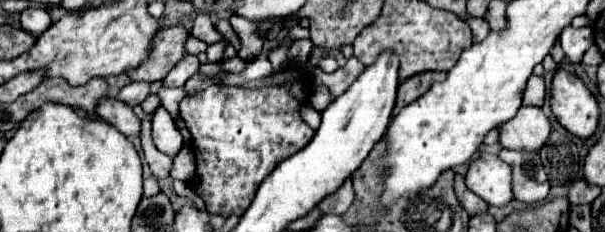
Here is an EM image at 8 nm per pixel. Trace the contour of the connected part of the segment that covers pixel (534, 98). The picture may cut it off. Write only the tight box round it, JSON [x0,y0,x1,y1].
[522,74,546,106]

